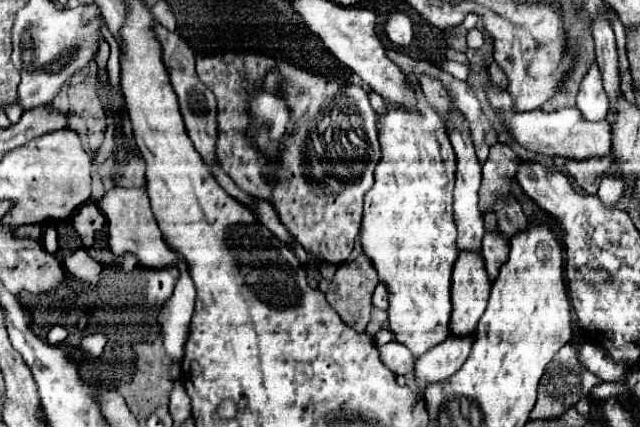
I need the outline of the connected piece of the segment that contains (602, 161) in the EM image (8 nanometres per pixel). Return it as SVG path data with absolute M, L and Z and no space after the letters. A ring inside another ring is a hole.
M603 156L599 160L571 160L571 158L553 158L555 164L565 164L567 172L575 178L575 182L579 184L581 190L585 190L587 194L595 194L599 188L599 180L603 176L603 170L607 170L607 166L611 164L609 156Z

